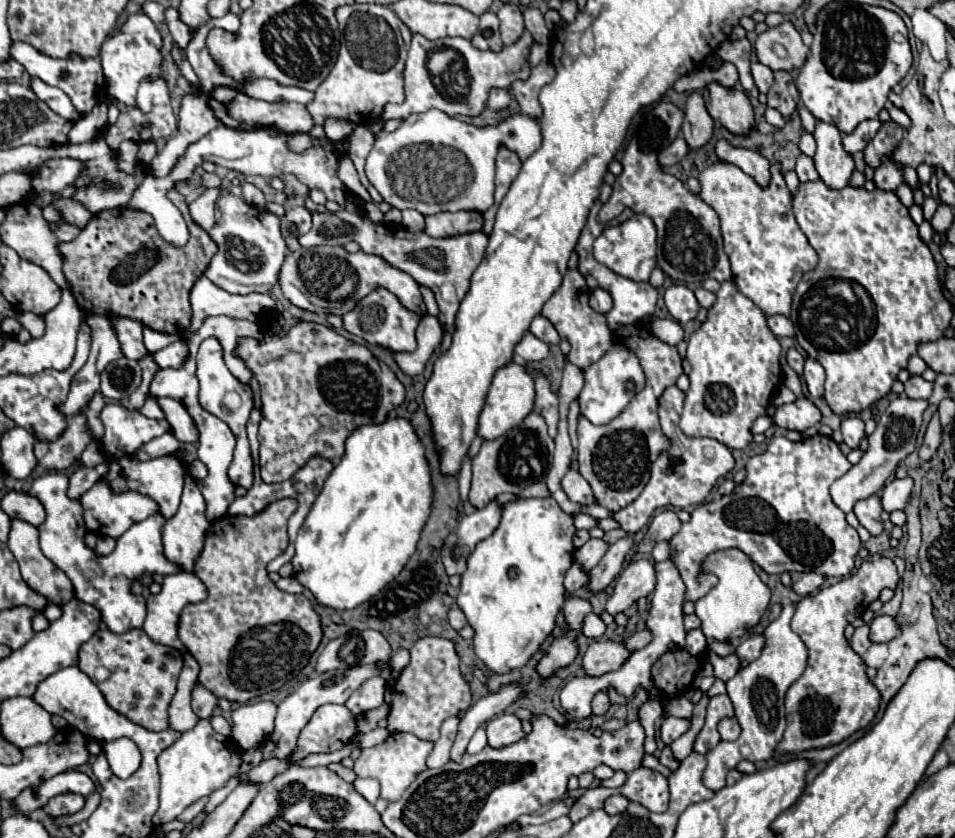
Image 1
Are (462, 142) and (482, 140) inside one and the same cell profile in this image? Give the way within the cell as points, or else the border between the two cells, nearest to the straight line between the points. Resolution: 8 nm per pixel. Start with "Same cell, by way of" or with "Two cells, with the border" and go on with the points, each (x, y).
Same cell, by way of (472, 143)

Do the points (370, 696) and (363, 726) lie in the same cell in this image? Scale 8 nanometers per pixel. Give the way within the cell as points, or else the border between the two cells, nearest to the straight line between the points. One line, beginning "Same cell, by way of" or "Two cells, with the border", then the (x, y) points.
Two cells, with the border (357, 717), (359, 717), (359, 715), (368, 713), (368, 710), (380, 708), (380, 706), (383, 706), (385, 703)

